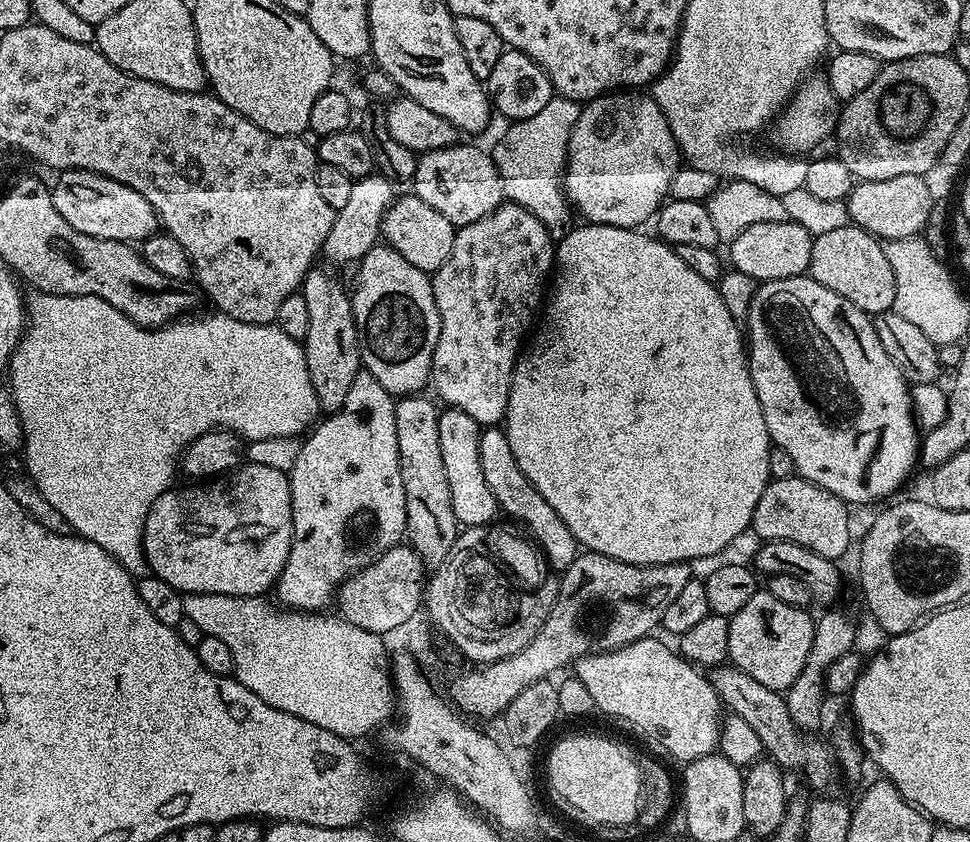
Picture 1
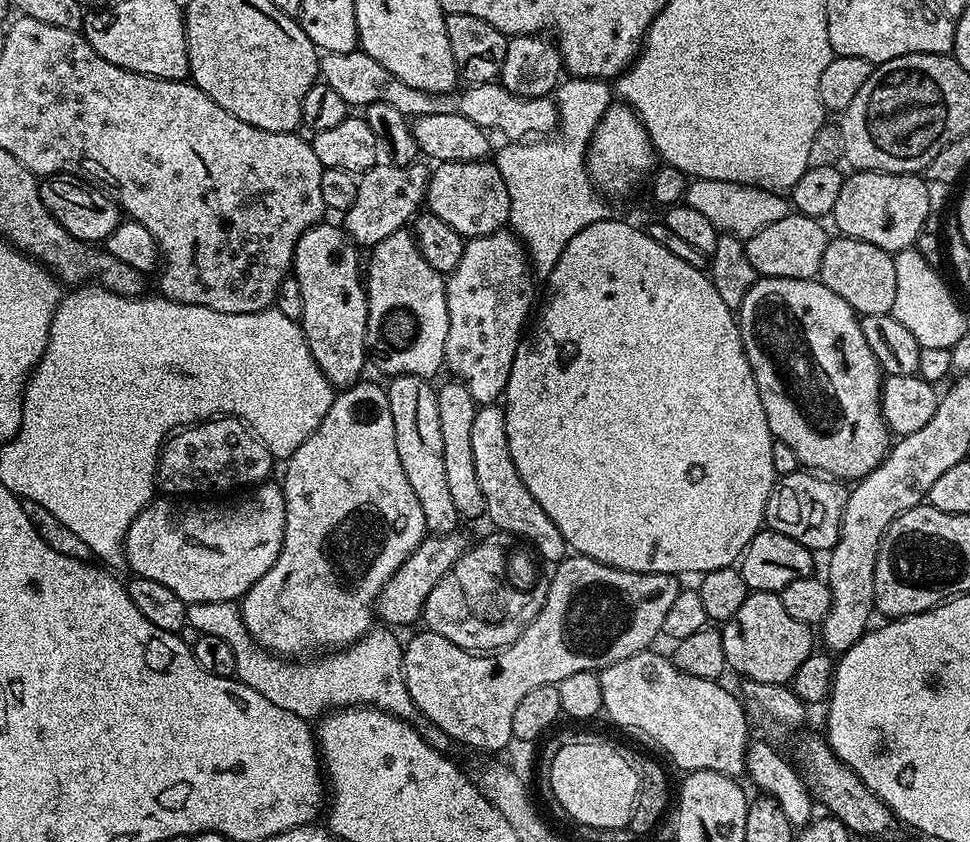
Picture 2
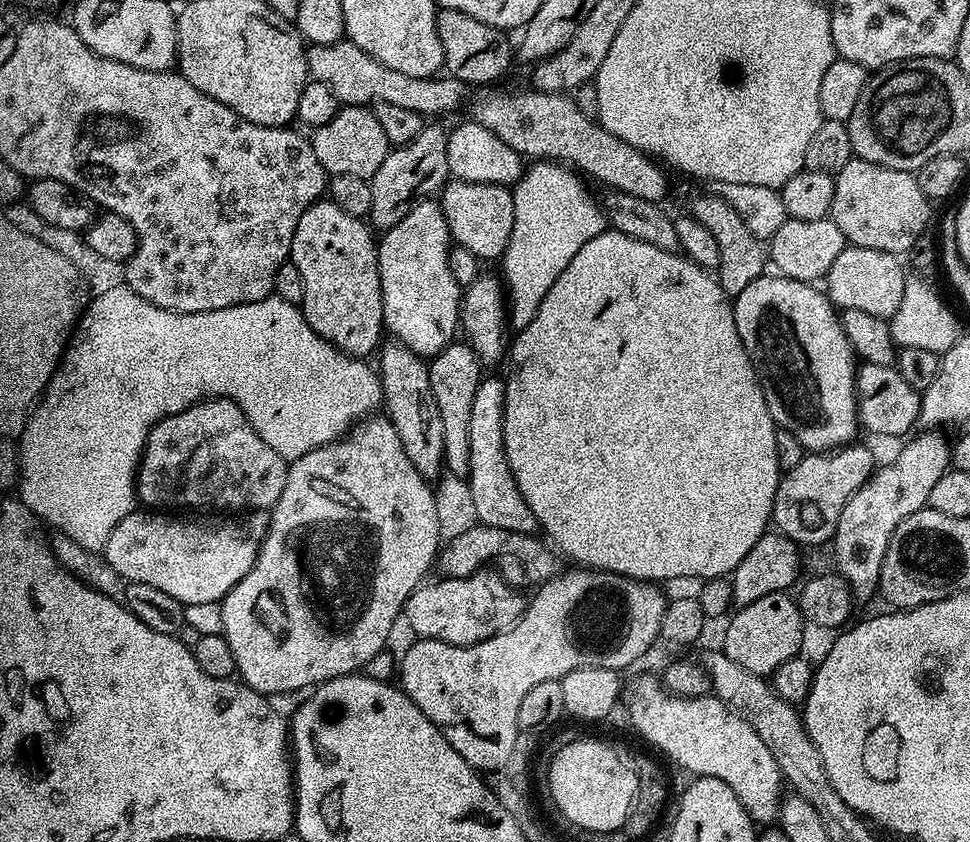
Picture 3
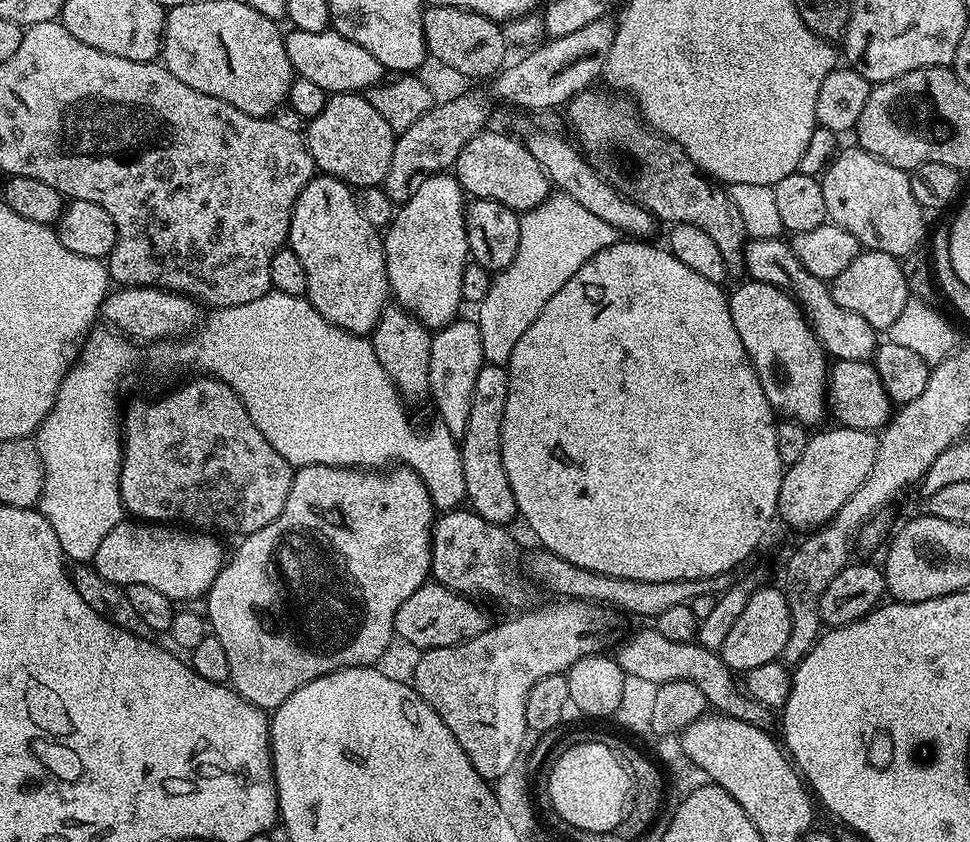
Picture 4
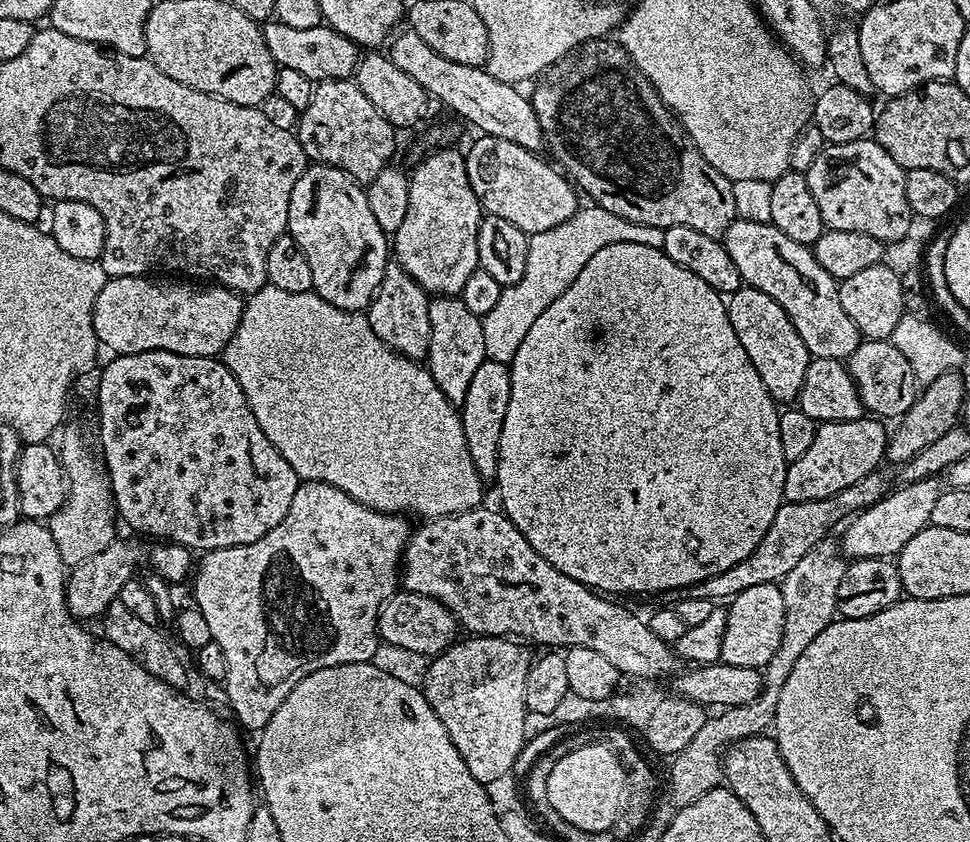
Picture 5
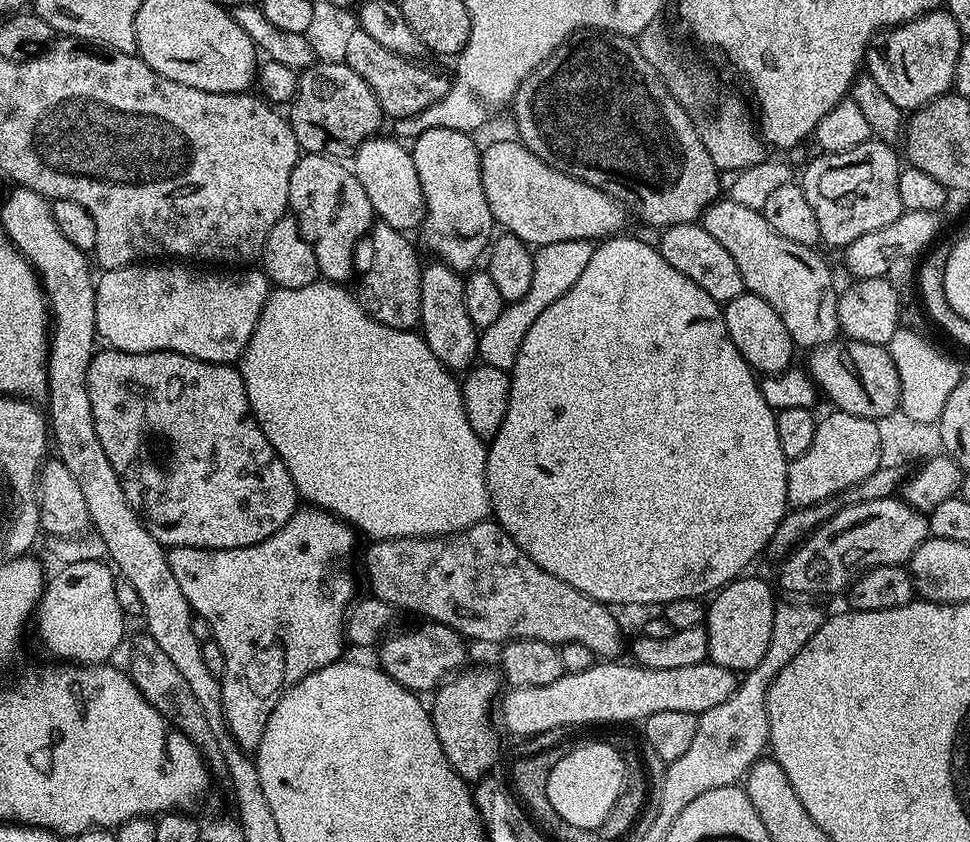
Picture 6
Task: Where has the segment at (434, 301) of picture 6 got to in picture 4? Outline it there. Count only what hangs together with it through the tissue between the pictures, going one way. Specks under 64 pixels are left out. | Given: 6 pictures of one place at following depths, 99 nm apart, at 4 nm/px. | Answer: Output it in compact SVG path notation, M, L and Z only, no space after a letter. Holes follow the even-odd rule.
M457 318L446 327L435 329L430 346L428 396L440 415L437 417L452 436L460 438L464 435L466 418L470 418L470 398L474 398L474 382L478 379L478 370L482 370L485 363L482 334L475 319Z

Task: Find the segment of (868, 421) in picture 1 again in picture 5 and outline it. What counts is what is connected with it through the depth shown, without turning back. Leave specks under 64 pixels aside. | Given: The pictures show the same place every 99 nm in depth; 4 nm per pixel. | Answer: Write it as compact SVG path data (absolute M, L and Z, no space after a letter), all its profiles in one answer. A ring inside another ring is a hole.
M747 286L731 293L726 303L730 326L734 326L738 342L742 342L750 362L754 362L758 378L766 382L766 390L770 390L777 402L795 401L802 390L802 378L806 378L806 366L810 357L806 342L802 342L802 338L798 338L798 330L794 330L794 322L786 318L786 310L782 310L782 306L778 306L770 294L762 294L762 290Z

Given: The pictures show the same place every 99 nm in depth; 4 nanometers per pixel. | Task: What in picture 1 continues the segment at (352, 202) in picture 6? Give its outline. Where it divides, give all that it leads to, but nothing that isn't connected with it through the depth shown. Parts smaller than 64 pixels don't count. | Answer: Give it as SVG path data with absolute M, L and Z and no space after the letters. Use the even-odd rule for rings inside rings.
M320 266L313 267L304 277L302 295L312 315L310 330L306 330L306 338L302 342L306 366L310 370L310 382L314 386L314 394L318 394L321 413L339 412L346 402L346 394L350 394L354 374L362 371L352 297L347 287L344 289L330 273L323 272Z

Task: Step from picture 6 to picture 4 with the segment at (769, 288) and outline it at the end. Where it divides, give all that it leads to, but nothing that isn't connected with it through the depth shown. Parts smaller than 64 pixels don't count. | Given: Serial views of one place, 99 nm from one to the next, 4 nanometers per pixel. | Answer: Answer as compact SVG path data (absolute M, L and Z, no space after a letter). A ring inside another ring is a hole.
M749 239L744 245L744 267L751 279L770 286L778 286L796 299L796 303L804 310L804 317L812 325L814 334L819 338L821 346L833 361L862 362L871 361L875 357L878 347L877 329L872 328L870 322L866 322L866 318L854 314L854 310L842 310L842 306L834 302L831 287L822 278L814 278L814 274L810 274L810 270L806 270L802 262L798 262L787 239Z

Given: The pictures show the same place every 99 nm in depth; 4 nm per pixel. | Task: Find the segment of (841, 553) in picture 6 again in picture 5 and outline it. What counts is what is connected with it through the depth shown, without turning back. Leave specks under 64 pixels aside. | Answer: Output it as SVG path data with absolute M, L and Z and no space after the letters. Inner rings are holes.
M939 479L915 481L893 487L887 495L874 502L864 511L853 515L847 521L848 529L842 539L842 551L845 557L861 560L862 558L895 558L899 556L902 546L918 534L918 530L930 524L930 513L934 511L934 502L942 491Z

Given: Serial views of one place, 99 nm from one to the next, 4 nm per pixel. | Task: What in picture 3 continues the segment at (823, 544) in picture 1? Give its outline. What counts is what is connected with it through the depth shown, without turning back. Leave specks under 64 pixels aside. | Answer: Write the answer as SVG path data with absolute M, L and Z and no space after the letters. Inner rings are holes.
M853 442L830 452L805 454L794 470L783 473L774 494L771 523L781 536L788 536L797 545L827 545L836 535L838 518L842 518L842 506L866 481L872 477L878 461L861 442Z

